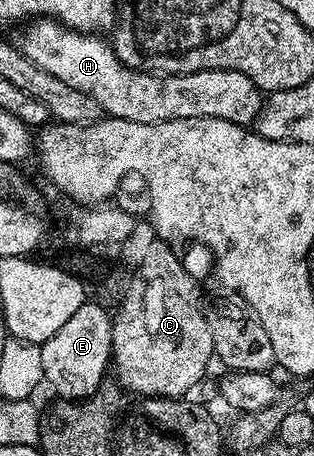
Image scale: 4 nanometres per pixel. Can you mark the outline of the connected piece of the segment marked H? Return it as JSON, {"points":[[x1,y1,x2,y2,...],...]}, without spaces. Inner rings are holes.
{"points":[[38,21,34,25,20,42,22,55,40,65,44,73,60,77,64,85,72,85,72,89,88,93,88,97,92,97,109,118,159,123,184,117,216,117,250,125,262,114,263,92,244,73,224,69,187,75,133,71,115,57,113,46,97,34,76,31,57,21]]}

